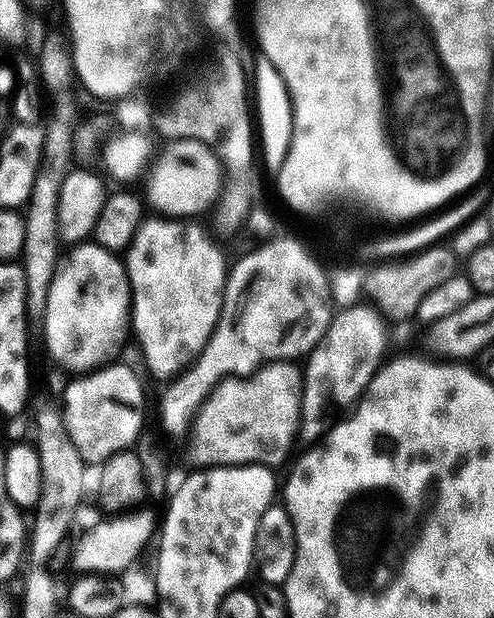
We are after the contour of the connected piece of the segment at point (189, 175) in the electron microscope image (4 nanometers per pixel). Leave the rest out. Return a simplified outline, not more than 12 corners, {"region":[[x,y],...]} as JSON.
{"region":[[175,138],[145,170],[156,215],[191,220],[215,204],[213,150]]}

